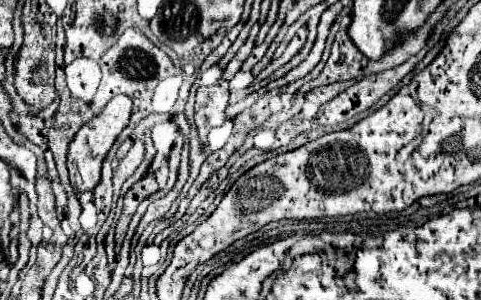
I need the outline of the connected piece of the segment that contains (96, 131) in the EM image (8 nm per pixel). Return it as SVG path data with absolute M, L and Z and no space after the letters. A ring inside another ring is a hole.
M116 95L114 99L108 101L108 105L102 109L98 117L88 121L74 137L68 149L68 171L70 171L70 185L82 193L82 191L92 191L100 183L100 171L102 163L106 159L106 153L122 133L122 129L128 125L132 115L132 99L126 95Z

